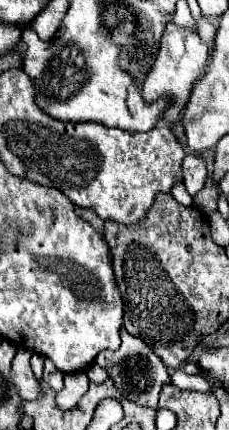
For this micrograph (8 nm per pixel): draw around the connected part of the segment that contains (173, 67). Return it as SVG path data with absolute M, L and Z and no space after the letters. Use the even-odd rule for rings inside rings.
M168 23L164 33L162 33L162 41L160 41L160 51L158 57L152 65L152 71L146 75L144 79L144 87L142 87L142 95L146 101L156 101L160 97L170 97L172 105L176 105L180 109L180 117L182 117L182 109L188 101L190 89L194 85L194 81L204 73L204 65L208 61L210 55L210 47L208 43L204 43L198 35L198 31L194 29L186 29L180 27L176 23Z

